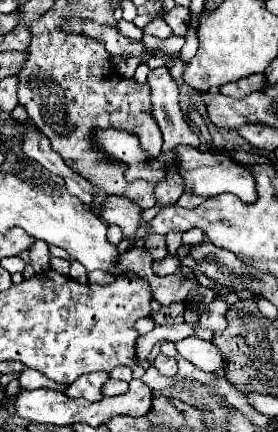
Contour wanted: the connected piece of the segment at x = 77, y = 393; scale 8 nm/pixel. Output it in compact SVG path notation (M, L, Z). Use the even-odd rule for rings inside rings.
M89 372L79 376L73 384L65 386L63 394L69 398L85 398L85 400L101 400L101 386L109 378L107 372Z

